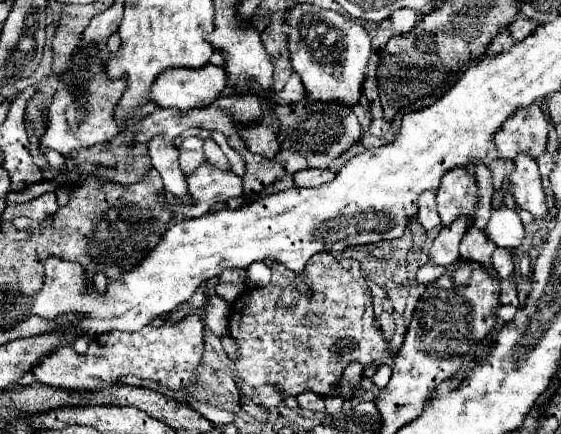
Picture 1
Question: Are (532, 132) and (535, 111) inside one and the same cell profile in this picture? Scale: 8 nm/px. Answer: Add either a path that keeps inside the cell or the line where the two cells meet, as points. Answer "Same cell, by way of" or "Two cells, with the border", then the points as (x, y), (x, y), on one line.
Same cell, by way of (535, 122)

